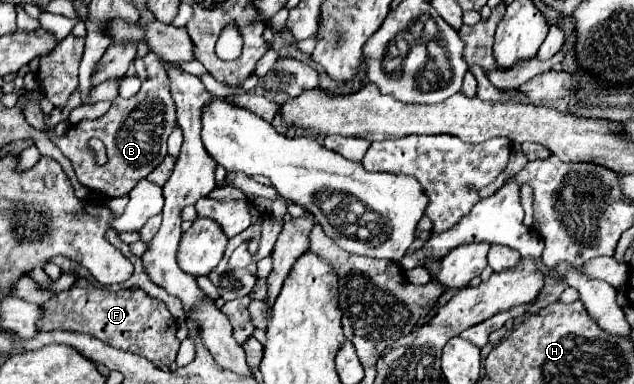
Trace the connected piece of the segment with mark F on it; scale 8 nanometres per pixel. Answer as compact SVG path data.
M78 278L72 288L60 292L54 300L44 304L44 310L46 316L42 318L42 324L38 324L38 330L84 332L114 348L140 354L158 368L168 368L176 360L180 346L180 340L176 338L178 324L168 312L166 304L158 298L152 298L144 290L110 292L84 282L84 278Z

